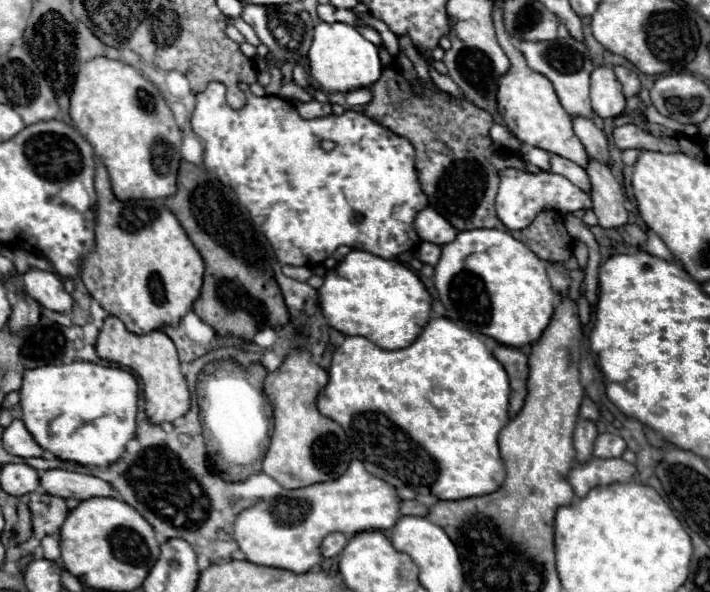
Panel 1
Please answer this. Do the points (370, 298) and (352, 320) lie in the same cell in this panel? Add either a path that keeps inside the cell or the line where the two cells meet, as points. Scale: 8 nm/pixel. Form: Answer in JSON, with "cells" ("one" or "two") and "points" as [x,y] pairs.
{"cells":"one","points":[[357,316]]}

